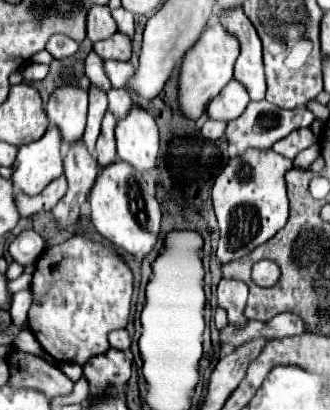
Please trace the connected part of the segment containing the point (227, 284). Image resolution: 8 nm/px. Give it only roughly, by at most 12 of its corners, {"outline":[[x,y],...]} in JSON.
{"outline":[[221,279],[219,307],[227,311],[229,325],[247,327],[247,293],[243,281]]}

